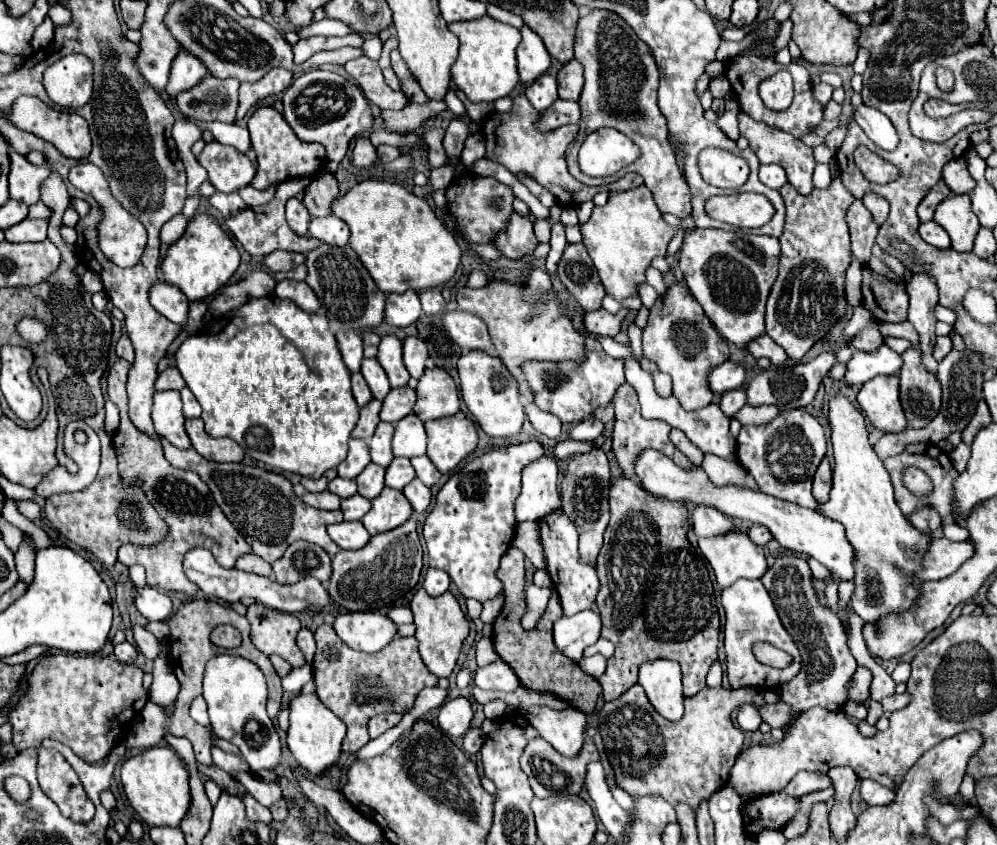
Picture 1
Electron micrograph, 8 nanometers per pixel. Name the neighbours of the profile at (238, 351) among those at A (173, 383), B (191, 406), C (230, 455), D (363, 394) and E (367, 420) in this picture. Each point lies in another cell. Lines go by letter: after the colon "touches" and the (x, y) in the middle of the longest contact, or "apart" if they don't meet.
A: touches (181, 375)
B: touches (196, 399)
C: touches (221, 436)
D: touches (352, 392)
E: touches (356, 423)

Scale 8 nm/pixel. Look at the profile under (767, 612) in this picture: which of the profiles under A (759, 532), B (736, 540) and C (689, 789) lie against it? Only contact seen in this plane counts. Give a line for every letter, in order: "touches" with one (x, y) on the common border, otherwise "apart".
A: apart
B: touches (739, 579)
C: touches (747, 686)

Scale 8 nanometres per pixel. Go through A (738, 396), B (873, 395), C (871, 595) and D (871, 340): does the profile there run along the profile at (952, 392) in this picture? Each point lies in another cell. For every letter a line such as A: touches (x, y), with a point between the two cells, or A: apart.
A: apart
B: touches (896, 432)
C: touches (875, 453)
D: apart

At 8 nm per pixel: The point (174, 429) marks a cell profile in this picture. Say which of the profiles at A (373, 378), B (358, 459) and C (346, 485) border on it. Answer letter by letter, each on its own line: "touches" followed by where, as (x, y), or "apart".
A: apart
B: apart
C: apart

